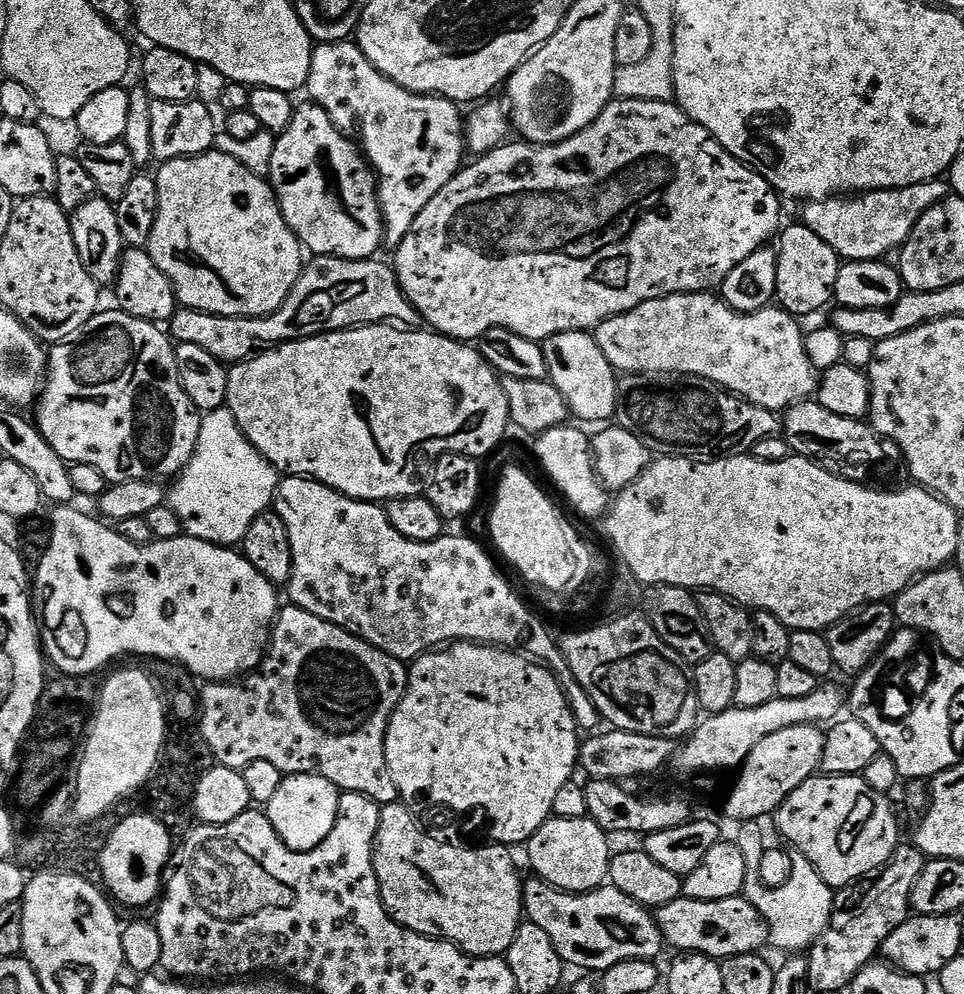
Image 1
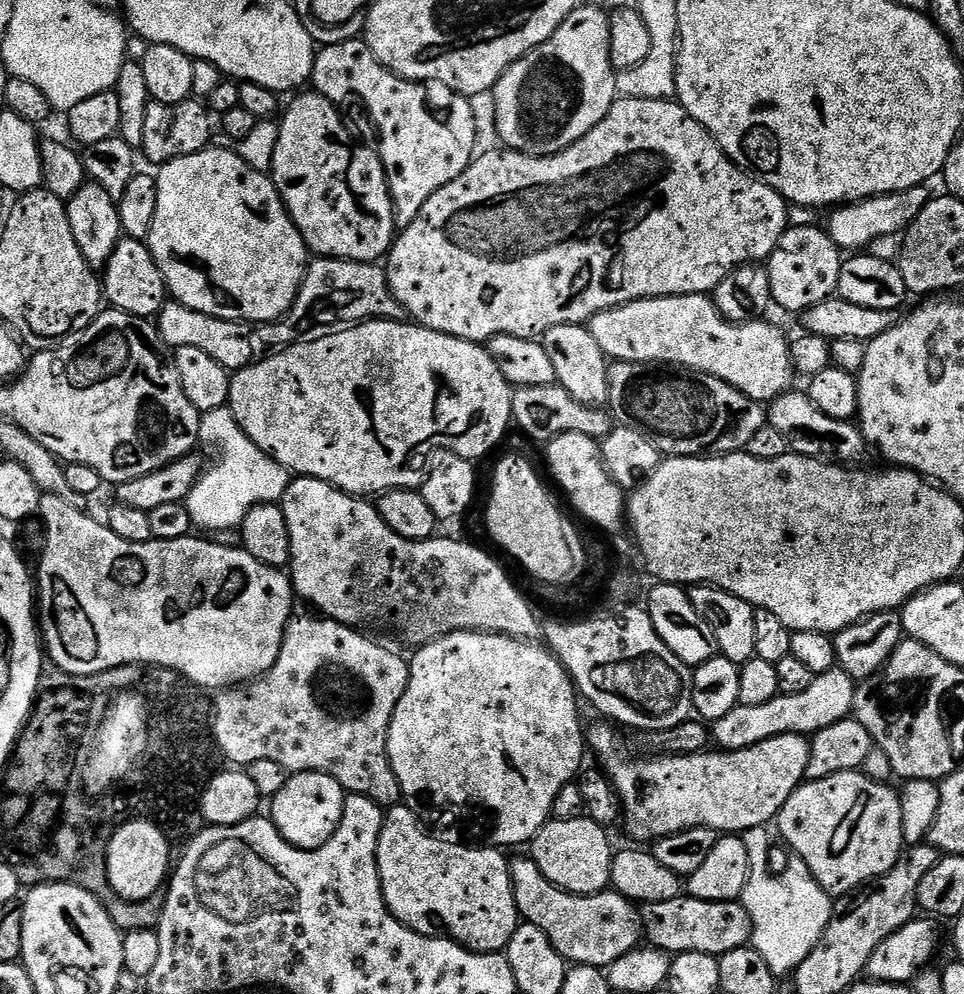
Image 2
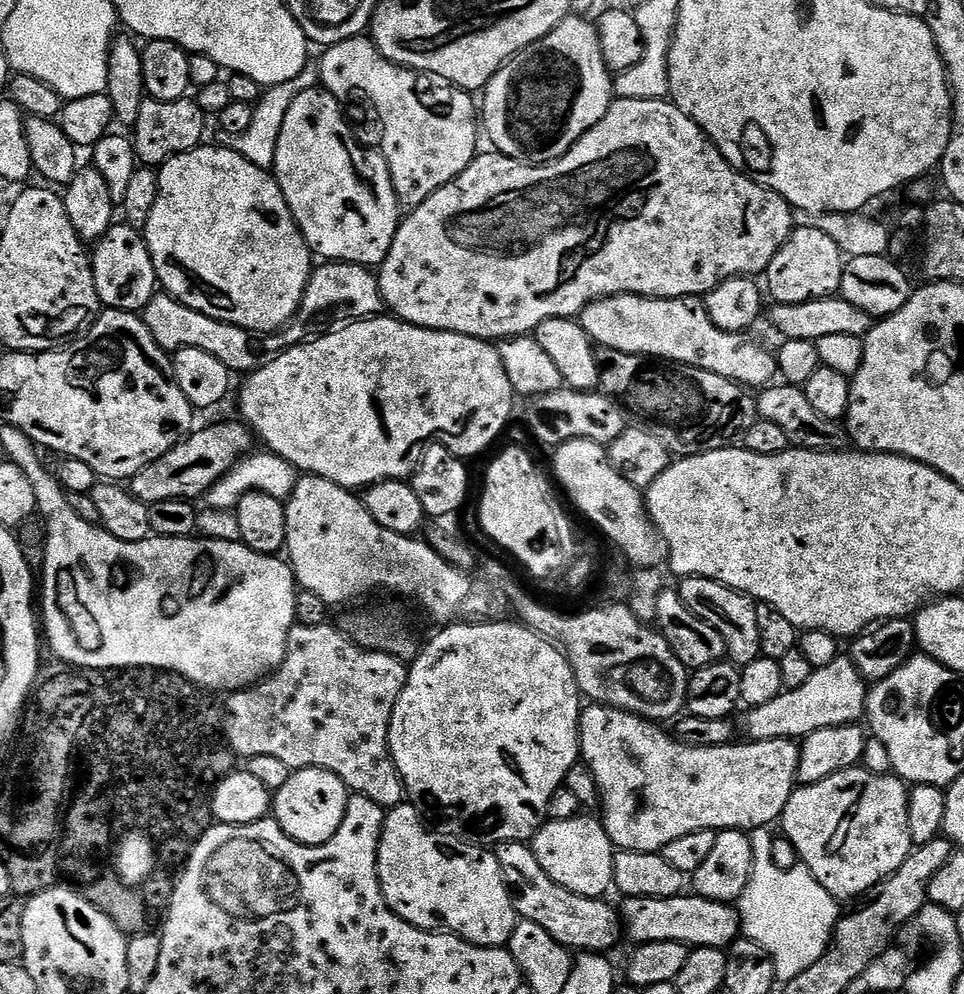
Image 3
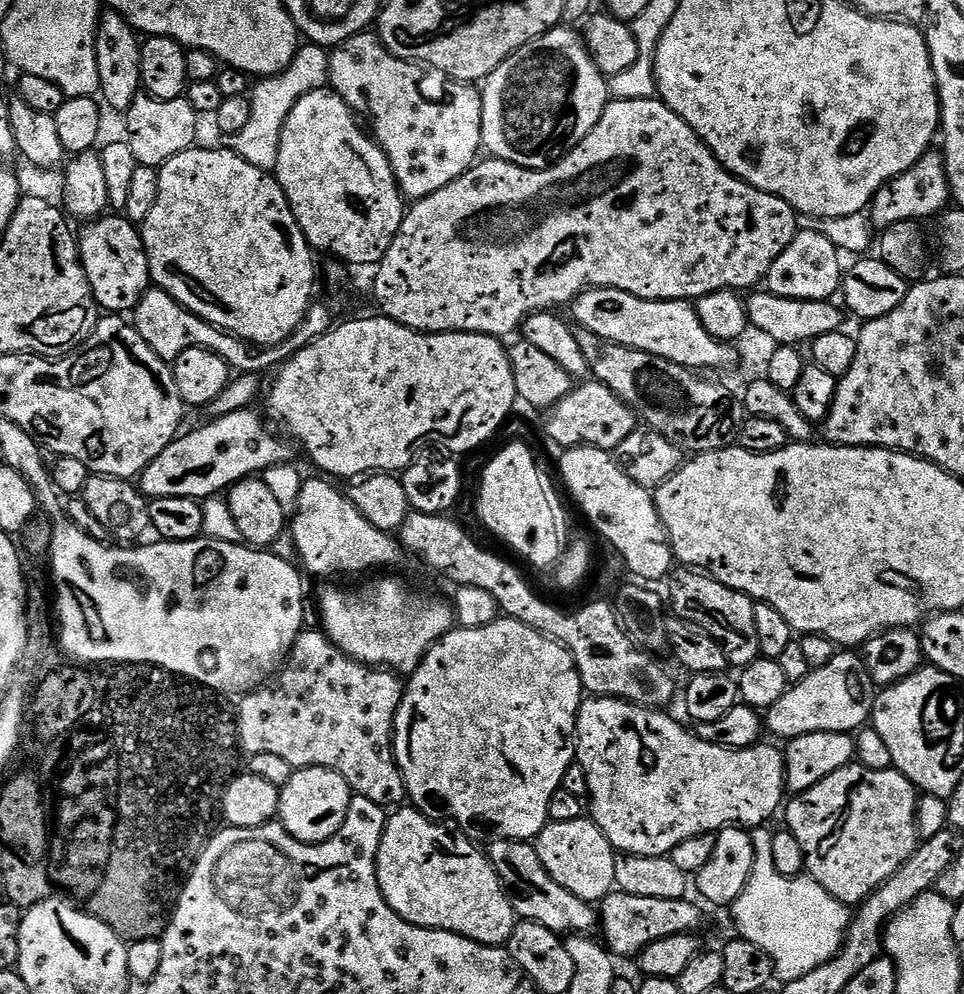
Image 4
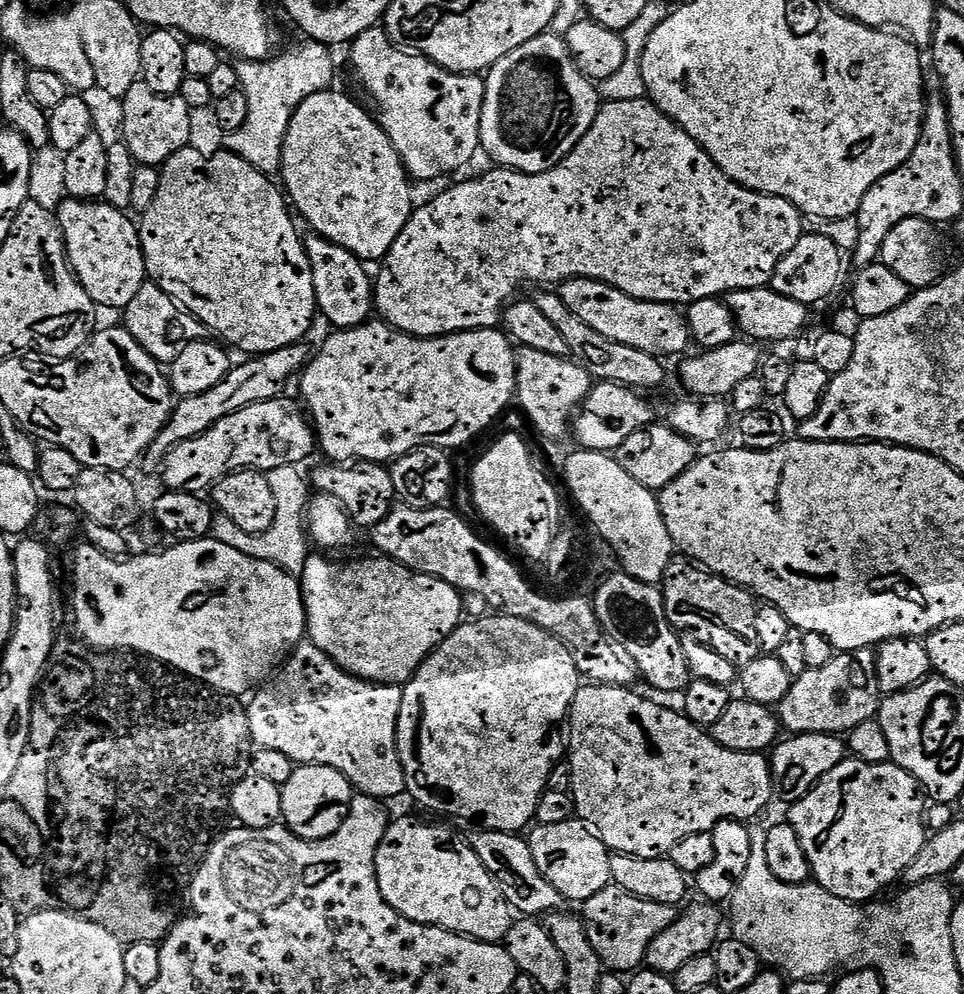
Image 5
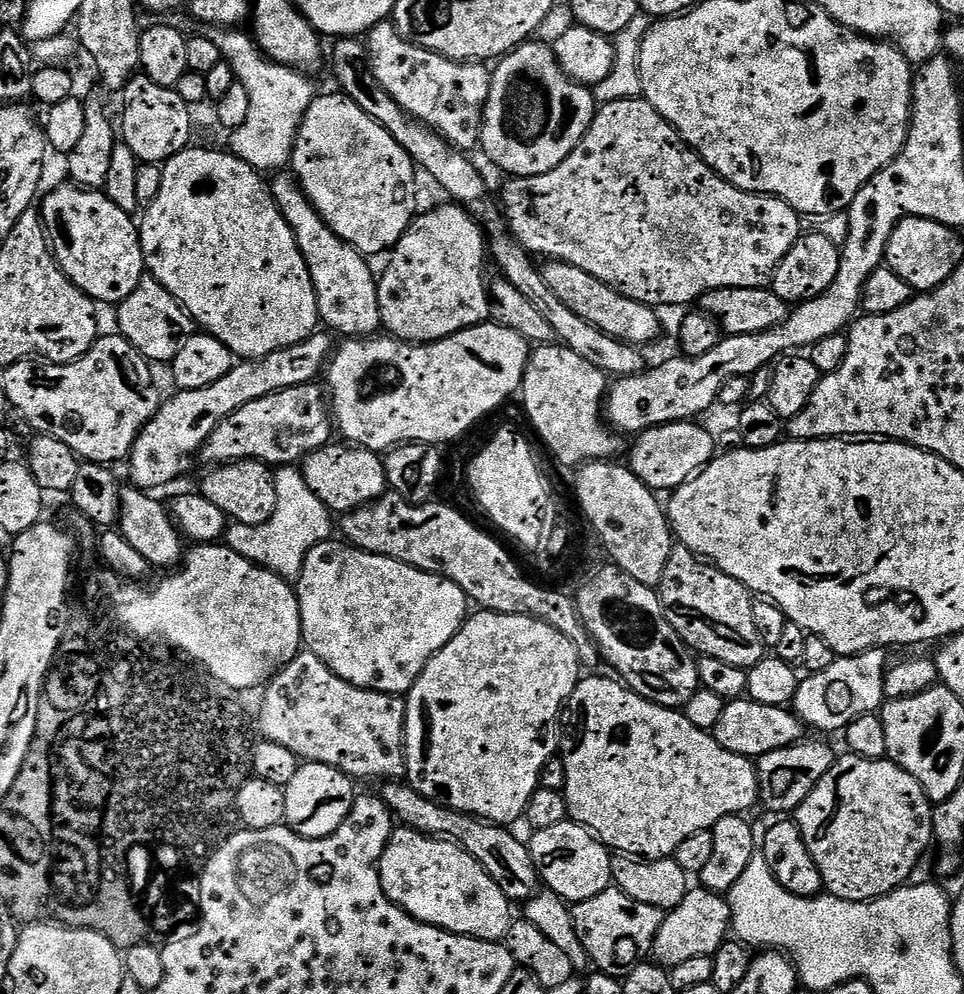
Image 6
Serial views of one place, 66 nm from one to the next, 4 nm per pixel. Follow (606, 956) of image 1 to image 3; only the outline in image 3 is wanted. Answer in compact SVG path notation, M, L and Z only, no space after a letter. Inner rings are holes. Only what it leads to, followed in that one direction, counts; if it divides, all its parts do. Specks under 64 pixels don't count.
M527 843L498 844L495 845L494 851L502 866L504 880L511 889L512 905L516 908L516 914L520 920L529 920L542 926L542 930L546 930L546 934L550 934L550 938L554 938L554 942L558 942L563 948L575 950L577 953L599 952L608 954L611 953L611 948L619 942L620 936L622 940L622 921L619 911L615 907L611 908L606 902L607 899L595 896L579 896L562 886L558 886L558 882L554 882L554 878L550 878L550 874L546 874L546 870L542 870L542 866L538 866L538 858L532 853L532 849Z

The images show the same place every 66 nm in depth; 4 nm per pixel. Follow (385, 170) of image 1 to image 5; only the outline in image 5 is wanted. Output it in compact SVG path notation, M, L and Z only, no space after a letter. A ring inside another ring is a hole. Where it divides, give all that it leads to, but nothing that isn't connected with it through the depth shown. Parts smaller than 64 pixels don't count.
M383 26L358 34L358 38L351 41L351 48L352 68L356 71L357 78L364 83L365 90L376 99L376 104L380 107L378 123L398 150L400 161L413 181L436 180L447 172L456 172L459 168L466 167L475 158L476 152L481 151L480 127L486 84L479 75L451 72L430 58L400 48L390 39L387 28Z

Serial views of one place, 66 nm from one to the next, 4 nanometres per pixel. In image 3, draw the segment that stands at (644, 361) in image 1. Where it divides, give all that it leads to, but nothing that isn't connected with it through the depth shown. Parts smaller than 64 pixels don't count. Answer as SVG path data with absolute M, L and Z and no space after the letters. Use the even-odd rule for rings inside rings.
M607 296L590 302L581 310L578 319L593 345L622 350L635 356L651 356L674 364L689 364L710 374L733 380L735 384L742 384L748 390L767 388L778 376L778 365L771 351L767 352L762 345L747 340L747 335L724 332L714 326L714 322L710 322L710 314L703 299L694 296L684 296L680 300L657 300L650 296Z

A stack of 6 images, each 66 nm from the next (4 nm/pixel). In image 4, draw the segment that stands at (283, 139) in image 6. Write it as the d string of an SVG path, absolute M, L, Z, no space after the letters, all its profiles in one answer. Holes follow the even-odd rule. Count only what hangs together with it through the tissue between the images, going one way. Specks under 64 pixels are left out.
M305 43L296 49L296 56L286 70L273 76L257 79L250 88L250 118L243 130L227 137L227 147L238 153L250 166L265 170L275 169L278 162L278 146L282 142L282 126L290 118L290 110L307 92L313 92L328 84L330 70L330 52L323 44Z

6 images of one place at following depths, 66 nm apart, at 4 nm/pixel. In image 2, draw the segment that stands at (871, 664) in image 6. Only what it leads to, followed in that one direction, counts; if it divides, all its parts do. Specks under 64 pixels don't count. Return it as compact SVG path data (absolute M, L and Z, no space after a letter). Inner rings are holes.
M837 666L826 674L816 676L814 682L810 682L810 687L807 690L802 690L802 694L779 695L770 702L765 702L763 706L740 704L734 710L730 710L730 714L726 714L726 718L715 721L715 743L717 740L720 743L717 745L721 749L737 752L782 734L808 736L821 732L826 726L834 726L853 715L857 687L857 681L850 679Z

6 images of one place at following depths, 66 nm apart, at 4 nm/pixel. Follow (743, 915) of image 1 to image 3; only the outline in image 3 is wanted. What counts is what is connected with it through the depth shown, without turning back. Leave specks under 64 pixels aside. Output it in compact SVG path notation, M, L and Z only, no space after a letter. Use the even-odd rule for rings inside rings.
M681 894L674 898L634 898L633 896L627 897L623 901L624 905L619 905L618 911L620 913L620 919L622 921L623 931L633 940L633 945L639 946L641 944L653 944L654 942L678 942L685 946L691 946L692 948L723 948L727 949L728 945L733 944L741 935L740 930L740 914L739 911L732 904L720 904L716 900L707 900L701 896L695 894Z

